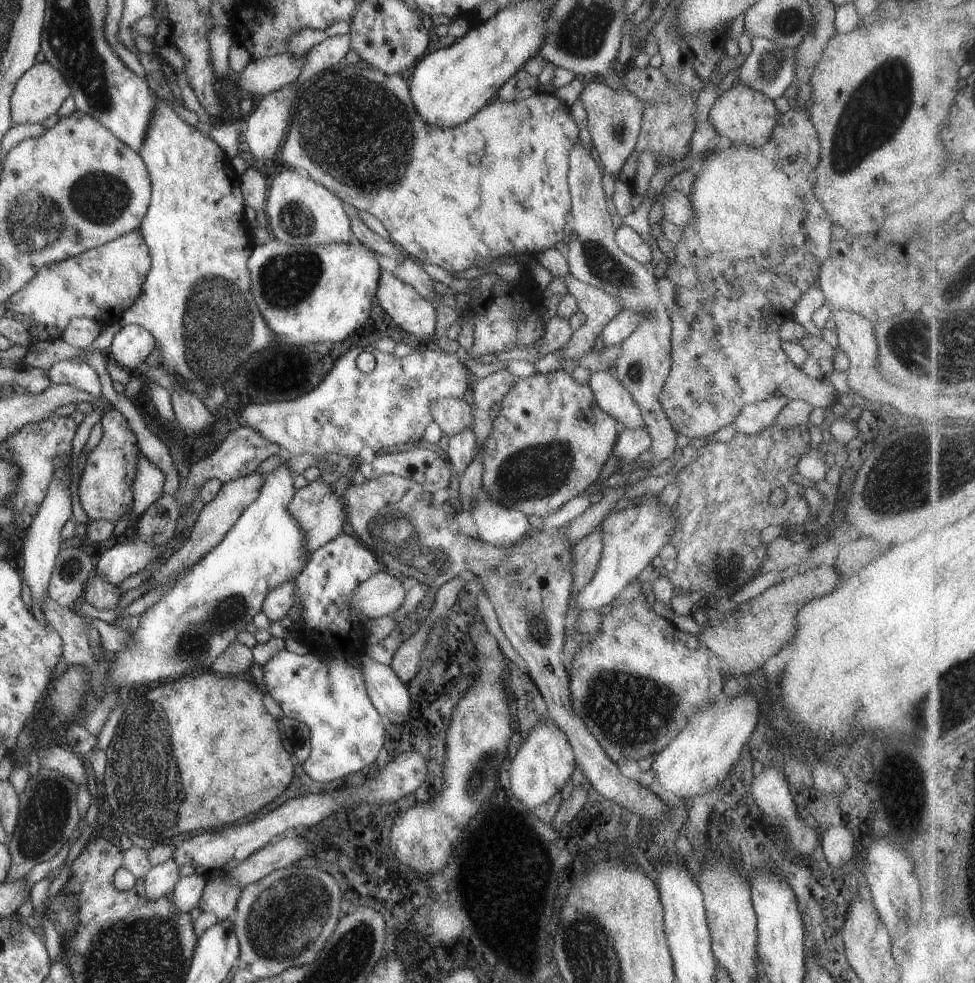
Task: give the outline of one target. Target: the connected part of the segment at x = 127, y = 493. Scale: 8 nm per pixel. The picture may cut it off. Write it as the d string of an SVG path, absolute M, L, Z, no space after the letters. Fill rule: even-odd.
M117 408L106 411L100 423L103 435L99 444L89 452L79 494L83 509L90 519L106 519L117 524L134 504L134 478L138 474L138 456L141 450L128 419Z

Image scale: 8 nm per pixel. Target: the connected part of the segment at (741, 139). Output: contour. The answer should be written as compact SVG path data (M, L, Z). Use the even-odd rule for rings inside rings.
M734 82L732 88L716 99L710 110L709 121L720 136L733 142L748 144L748 146L764 146L776 126L779 112L774 106L774 101L762 92L746 86L744 82Z

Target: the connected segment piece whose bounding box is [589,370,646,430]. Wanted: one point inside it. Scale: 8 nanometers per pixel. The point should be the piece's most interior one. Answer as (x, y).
(612, 398)

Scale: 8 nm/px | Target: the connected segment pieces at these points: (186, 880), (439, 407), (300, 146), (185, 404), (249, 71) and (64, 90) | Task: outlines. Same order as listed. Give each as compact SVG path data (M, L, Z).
M205 874L181 876L172 889L172 902L178 912L190 912L204 894L207 879Z
M438 398L432 402L430 412L432 412L432 420L449 437L458 434L464 428L471 428L474 422L472 408L464 399Z
M350 63L341 70L333 72L328 70L321 73L320 78L308 86L304 92L299 93L299 97L297 97L294 114L292 114L288 134L286 134L286 142L282 146L281 153L278 154L280 162L285 166L296 168L297 171L308 172L309 176L336 194L341 201L348 202L359 211L368 212L374 218L378 218L390 235L390 241L400 246L407 256L414 256L424 265L440 266L446 272L460 275L464 270L474 266L490 264L504 254L510 254L510 256L529 254L531 257L538 257L542 252L556 248L557 244L563 242L562 240L569 230L567 214L573 210L568 182L568 162L570 162L570 152L578 140L578 132L581 127L572 120L570 107L567 107L554 93L536 92L528 98L514 100L514 102L495 98L460 126L432 128L416 112L406 77L403 74L384 74L382 70L363 63Z
M183 386L170 394L176 424L186 436L200 436L206 433L214 422L213 414L202 401Z
M288 51L278 56L252 59L240 73L238 88L252 98L256 94L266 96L297 80L304 64Z
M48 61L36 63L17 81L11 96L11 120L18 124L42 124L46 118L56 113L62 102L70 96L70 86Z

